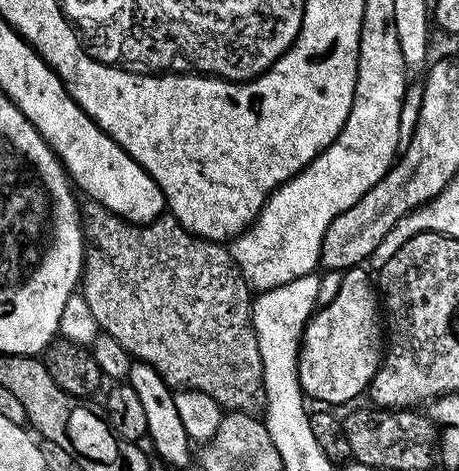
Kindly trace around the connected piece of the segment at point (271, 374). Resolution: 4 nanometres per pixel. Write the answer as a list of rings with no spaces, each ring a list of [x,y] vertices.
[[[313,273],[298,281],[290,281],[290,285],[257,294],[251,304],[252,331],[256,334],[258,353],[264,366],[262,393],[265,398],[274,398],[272,415],[310,413],[300,384],[300,345],[304,342],[304,330],[308,328],[321,302],[318,276],[319,274]]]

